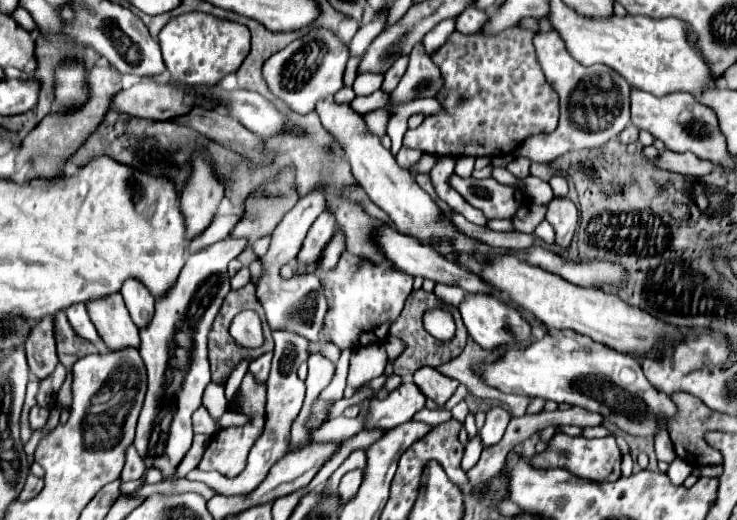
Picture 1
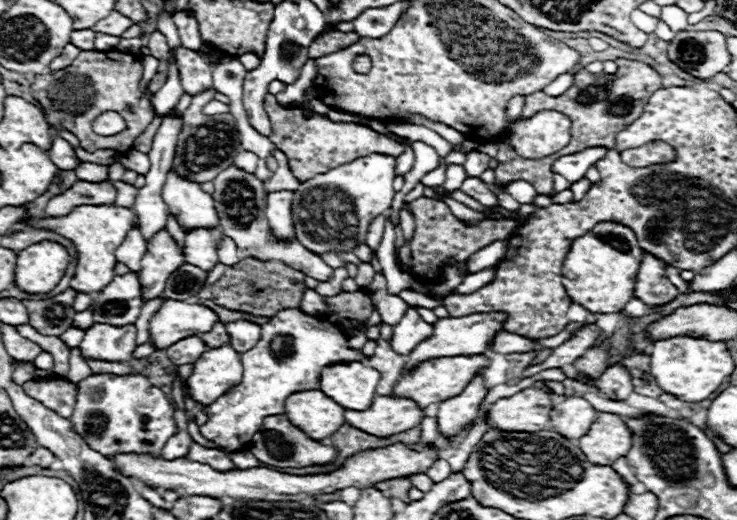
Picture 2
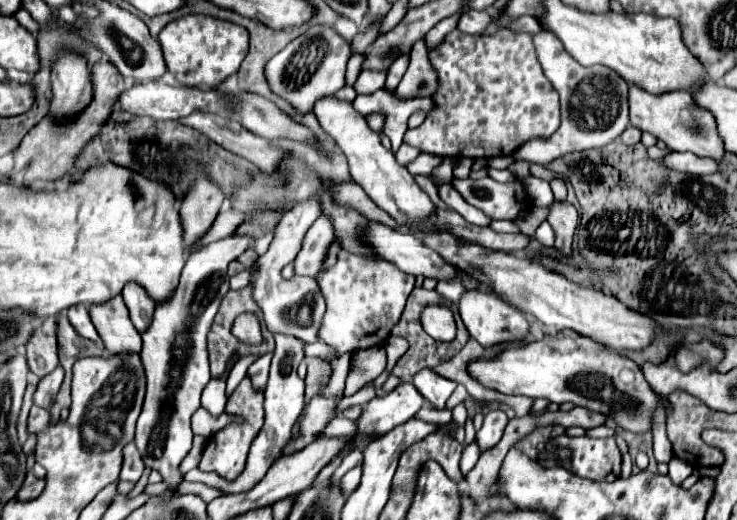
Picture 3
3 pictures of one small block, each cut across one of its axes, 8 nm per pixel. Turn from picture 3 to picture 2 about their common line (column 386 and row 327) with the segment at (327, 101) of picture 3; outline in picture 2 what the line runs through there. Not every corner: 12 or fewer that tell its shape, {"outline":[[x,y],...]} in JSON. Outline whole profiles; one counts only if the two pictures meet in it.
{"outline":[[166,300],[150,320],[164,350],[220,322],[202,304]]}

